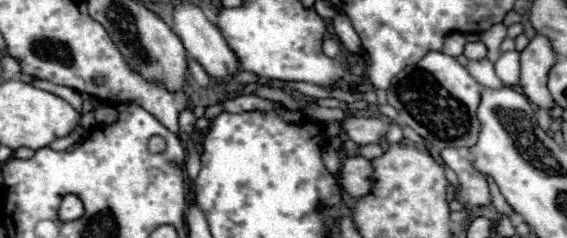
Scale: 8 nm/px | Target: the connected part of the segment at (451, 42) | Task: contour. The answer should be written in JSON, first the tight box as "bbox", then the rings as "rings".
{"bbox":[444,32,466,56],"rings":[[[454,32],[454,34],[448,34],[446,40],[444,40],[444,50],[448,56],[460,56],[462,50],[464,50],[464,44],[466,44],[466,36],[460,34],[460,32]]]}

